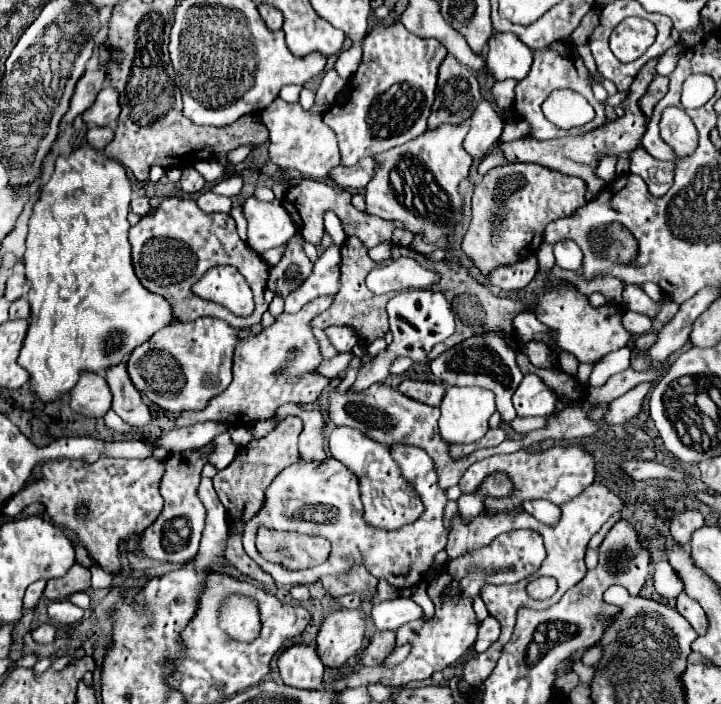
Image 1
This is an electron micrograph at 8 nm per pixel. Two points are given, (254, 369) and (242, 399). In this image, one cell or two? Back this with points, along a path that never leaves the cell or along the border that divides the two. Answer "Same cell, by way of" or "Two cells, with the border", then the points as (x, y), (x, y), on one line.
Same cell, by way of (254, 389)

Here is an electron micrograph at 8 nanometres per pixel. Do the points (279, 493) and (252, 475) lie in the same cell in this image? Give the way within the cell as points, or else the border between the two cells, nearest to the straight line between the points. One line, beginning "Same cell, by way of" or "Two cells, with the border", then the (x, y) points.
Two cells, with the border (251, 522), (252, 518), (255, 518), (264, 507), (266, 492), (276, 479), (276, 476), (282, 470), (288, 468), (288, 466), (296, 465), (301, 460)

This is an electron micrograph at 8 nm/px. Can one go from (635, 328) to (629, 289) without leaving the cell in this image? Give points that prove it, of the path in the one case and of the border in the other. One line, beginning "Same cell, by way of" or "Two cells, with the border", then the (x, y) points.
Two cells, with the border (624, 308), (627, 308), (628, 310), (633, 310), (634, 312), (641, 312), (642, 314), (645, 314), (646, 316), (649, 316), (651, 319), (654, 320)

